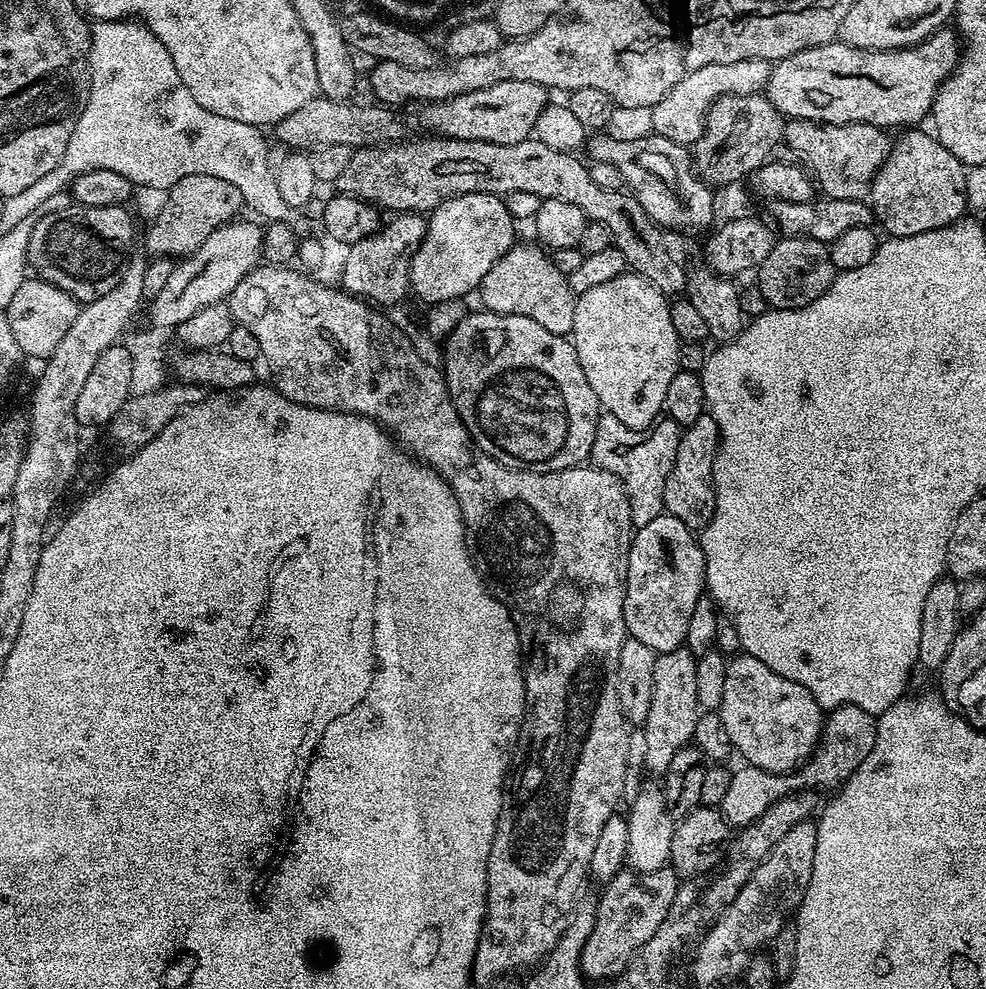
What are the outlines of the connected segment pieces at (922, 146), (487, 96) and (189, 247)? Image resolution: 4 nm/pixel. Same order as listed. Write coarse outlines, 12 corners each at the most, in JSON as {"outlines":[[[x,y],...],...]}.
{"outlines":[[[931,131],[892,140],[870,207],[888,236],[969,211],[966,166]],[[507,80],[423,105],[440,138],[513,144],[550,100]],[[178,178],[144,236],[153,257],[183,258],[235,221],[238,186]]]}

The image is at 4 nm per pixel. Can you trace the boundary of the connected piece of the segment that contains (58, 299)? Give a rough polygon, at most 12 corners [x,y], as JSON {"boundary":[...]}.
{"boundary":[[26,278],[6,313],[25,357],[47,358],[81,305]]}

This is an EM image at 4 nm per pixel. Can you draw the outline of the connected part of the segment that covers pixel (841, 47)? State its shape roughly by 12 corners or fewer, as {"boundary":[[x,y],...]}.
{"boundary":[[948,26],[871,52],[839,42],[771,65],[794,120],[916,126],[961,51]]}

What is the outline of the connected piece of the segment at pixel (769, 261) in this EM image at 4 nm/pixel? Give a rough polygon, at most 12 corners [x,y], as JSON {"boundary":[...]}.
{"boundary":[[777,239],[758,269],[769,309],[814,302],[838,270],[829,245]]}

